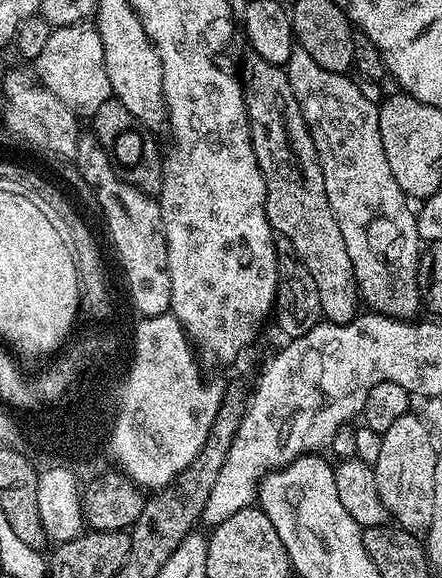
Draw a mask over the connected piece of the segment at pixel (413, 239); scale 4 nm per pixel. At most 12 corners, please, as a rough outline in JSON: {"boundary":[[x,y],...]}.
{"boundary":[[295,47],[318,151],[361,303],[420,308],[418,222],[378,104]]}

